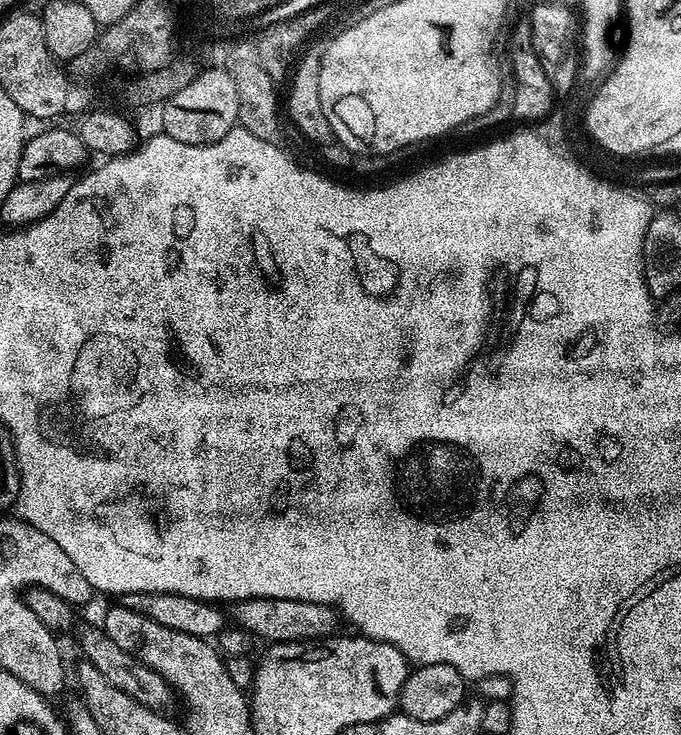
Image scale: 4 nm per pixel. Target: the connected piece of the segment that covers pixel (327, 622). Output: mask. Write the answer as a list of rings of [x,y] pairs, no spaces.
[[[250,598],[249,600],[237,600],[231,605],[232,616],[230,612],[230,620],[237,628],[245,628],[250,635],[257,641],[268,640],[269,645],[285,644],[286,642],[298,642],[299,640],[325,640],[328,636],[337,635],[339,624],[342,624],[342,617],[335,608],[331,608],[329,604],[319,604],[318,602],[298,602],[297,600],[291,600],[290,598]]]

